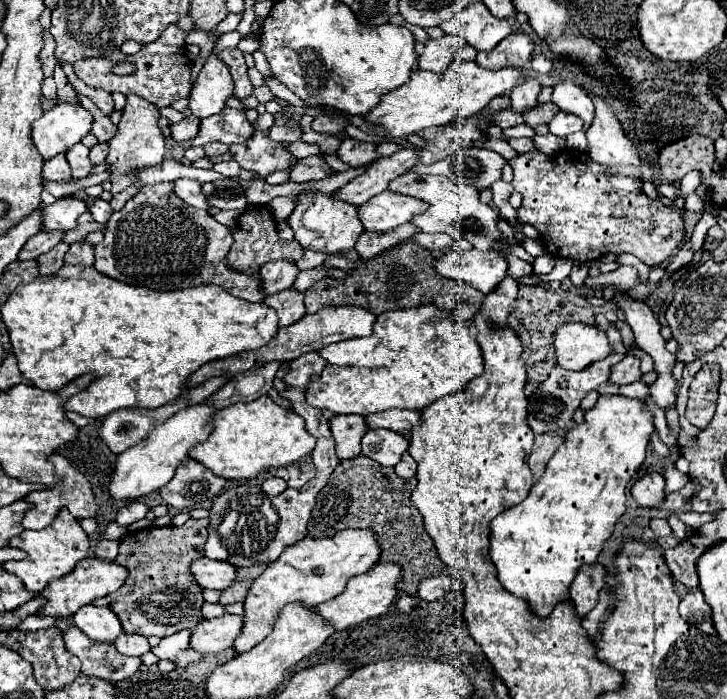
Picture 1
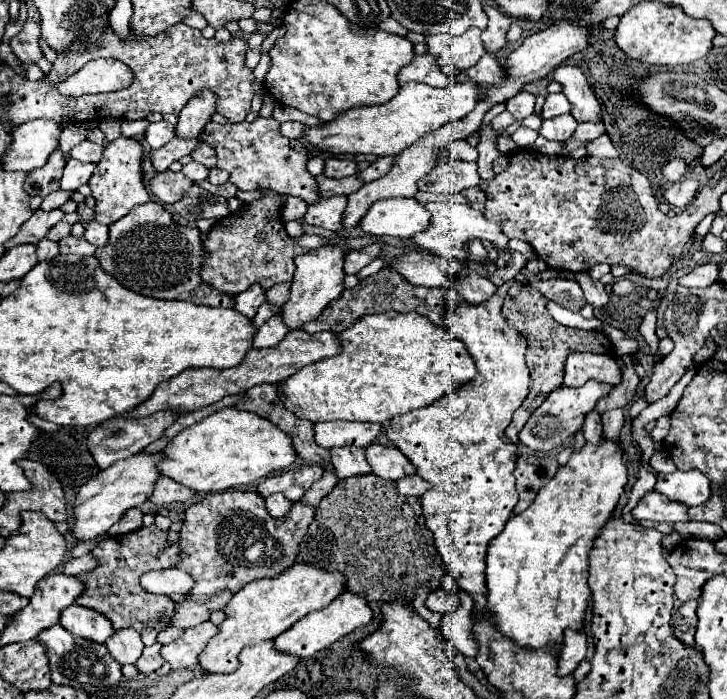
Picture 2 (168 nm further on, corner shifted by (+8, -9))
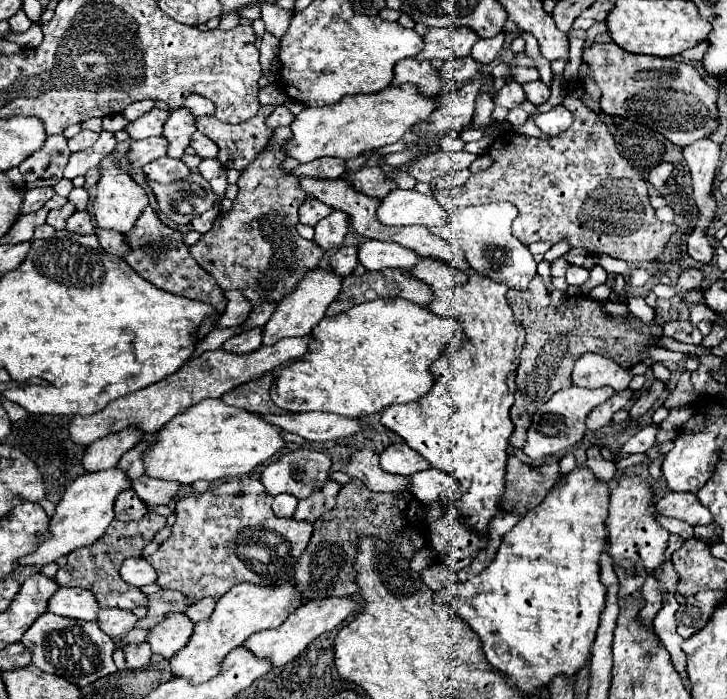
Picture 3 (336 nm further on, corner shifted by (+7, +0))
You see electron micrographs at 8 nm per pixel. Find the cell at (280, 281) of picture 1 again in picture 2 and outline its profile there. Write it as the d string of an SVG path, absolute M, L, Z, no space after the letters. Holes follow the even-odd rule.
M250 286L250 290L244 290L234 300L236 300L234 308L240 310L240 314L244 314L246 318L254 318L258 306L266 302L266 290L262 290L262 286Z

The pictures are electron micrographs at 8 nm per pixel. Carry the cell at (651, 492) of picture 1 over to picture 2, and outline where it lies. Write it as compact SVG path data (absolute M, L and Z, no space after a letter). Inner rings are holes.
M656 490L646 492L640 502L636 504L636 508L632 510L632 516L636 520L652 520L652 522L680 522L680 520L688 520L686 516L686 506L680 506L678 502L670 502L666 498L662 498L662 494L658 494Z

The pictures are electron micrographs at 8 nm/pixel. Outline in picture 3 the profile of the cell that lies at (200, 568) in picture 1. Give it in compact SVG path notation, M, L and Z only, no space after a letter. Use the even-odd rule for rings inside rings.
M143 557L125 559L121 569L119 569L119 575L125 583L129 583L133 587L143 587L143 585L149 585L157 579L155 569Z

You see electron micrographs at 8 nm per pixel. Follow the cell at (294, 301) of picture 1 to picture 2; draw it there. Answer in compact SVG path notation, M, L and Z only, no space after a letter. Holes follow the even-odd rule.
M274 314L270 320L266 320L260 328L258 334L254 336L254 348L270 348L276 346L284 336L288 334L286 326L282 326L282 318L280 314Z

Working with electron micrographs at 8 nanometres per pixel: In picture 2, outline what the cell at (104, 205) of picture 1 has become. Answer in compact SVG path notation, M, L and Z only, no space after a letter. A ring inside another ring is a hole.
M92 218L90 222L86 222L84 238L94 246L104 246L108 242L108 228L102 226L100 222L94 222L94 218Z

